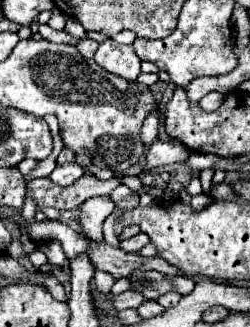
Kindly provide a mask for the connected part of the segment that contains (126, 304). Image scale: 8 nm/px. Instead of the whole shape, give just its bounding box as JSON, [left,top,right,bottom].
[112,290,146,310]

